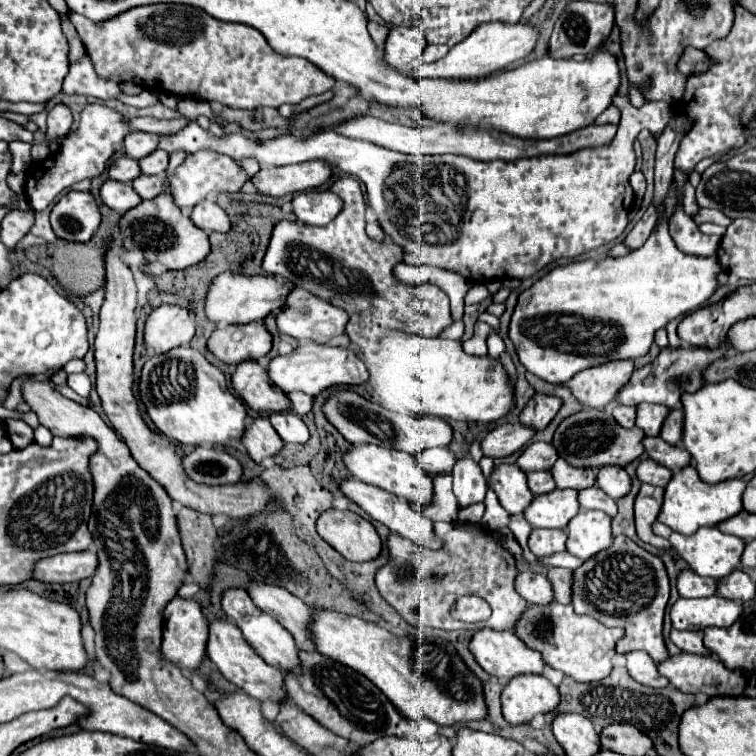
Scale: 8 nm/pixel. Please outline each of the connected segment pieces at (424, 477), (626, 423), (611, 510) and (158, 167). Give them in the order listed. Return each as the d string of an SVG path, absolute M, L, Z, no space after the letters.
M352 445L342 455L342 461L344 461L346 469L354 477L358 477L360 481L376 485L376 487L380 487L388 493L394 493L396 497L414 503L420 509L424 509L432 499L432 477L416 465L414 455L396 451L396 449L386 449L386 447L380 447L380 445Z
M616 405L612 411L614 419L618 421L618 425L630 429L634 427L634 419L636 419L636 407L624 407L624 405Z
M592 485L586 487L582 491L578 491L578 503L584 509L600 509L604 513L608 513L610 517L616 515L616 501L612 497L608 497L600 487Z
M156 149L156 151L152 151L150 155L142 157L142 159L138 161L138 165L140 165L140 171L142 171L144 175L160 175L160 173L164 173L166 167L168 167L168 153L162 151L162 149Z

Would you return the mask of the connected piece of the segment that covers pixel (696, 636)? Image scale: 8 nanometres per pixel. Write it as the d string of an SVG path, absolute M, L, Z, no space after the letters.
M670 631L670 641L686 651L686 653L700 653L700 655L710 655L710 651L702 645L702 631Z

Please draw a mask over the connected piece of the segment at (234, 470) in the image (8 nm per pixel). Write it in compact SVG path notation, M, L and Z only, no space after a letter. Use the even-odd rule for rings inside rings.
M196 447L192 453L184 455L182 467L188 479L202 485L226 485L242 477L240 463L228 451L212 447Z

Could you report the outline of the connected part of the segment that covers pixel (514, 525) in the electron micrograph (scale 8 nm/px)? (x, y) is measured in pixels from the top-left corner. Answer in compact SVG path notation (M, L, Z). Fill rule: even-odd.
M524 518L511 519L509 529L514 534L516 540L523 549L524 557L530 563L536 561L536 557L528 549L527 540L532 531L532 527Z

